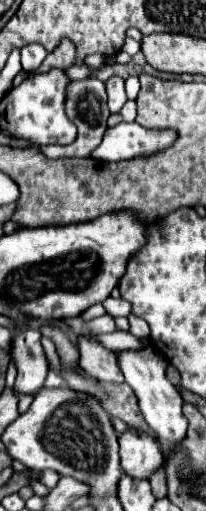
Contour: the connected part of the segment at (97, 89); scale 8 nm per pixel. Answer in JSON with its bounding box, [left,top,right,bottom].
[39,78,109,158]

